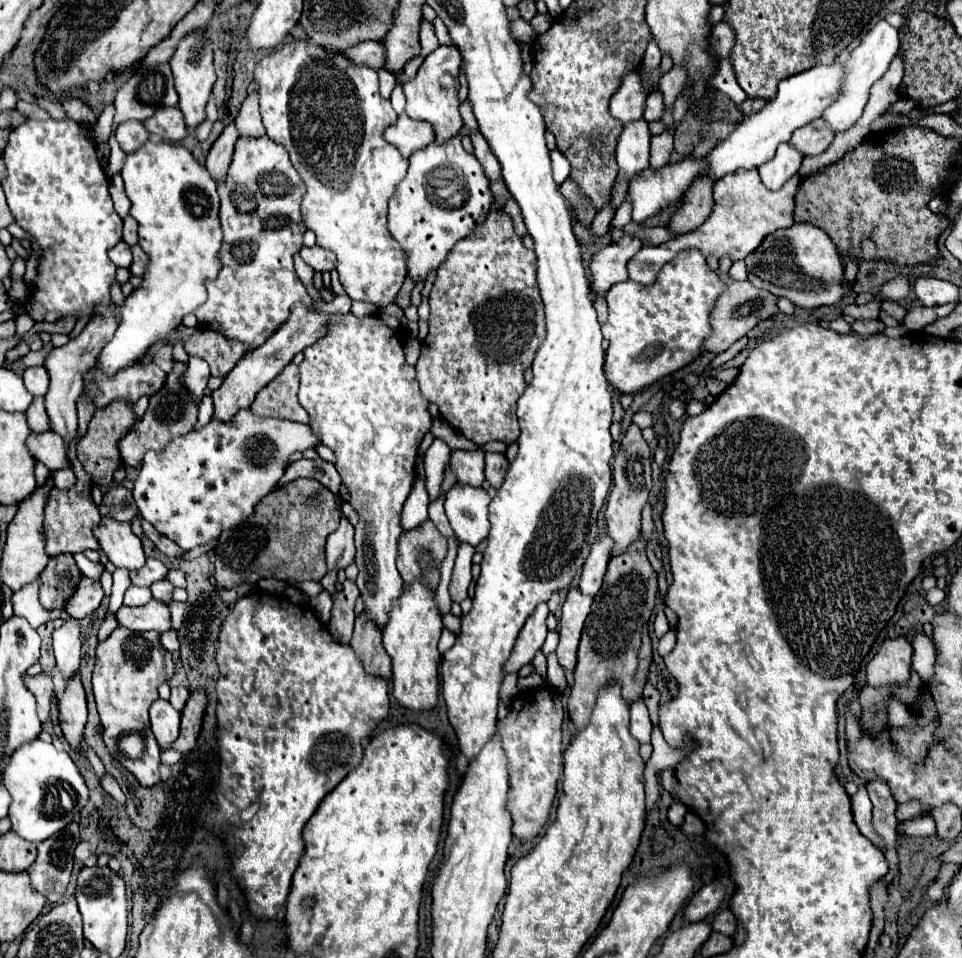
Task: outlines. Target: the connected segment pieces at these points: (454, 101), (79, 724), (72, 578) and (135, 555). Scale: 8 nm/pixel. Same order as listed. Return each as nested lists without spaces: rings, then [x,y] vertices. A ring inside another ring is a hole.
[[[439,45],[431,55],[427,55],[427,59],[419,67],[415,79],[409,79],[403,83],[403,91],[407,97],[405,113],[411,119],[429,121],[435,127],[435,135],[437,135],[435,141],[439,141],[439,143],[451,139],[463,127],[463,121],[459,115],[459,99],[457,99],[459,65],[461,65],[461,55],[459,55],[457,47],[455,45]]]
[[[75,675],[67,683],[65,693],[59,699],[59,723],[69,745],[75,751],[79,751],[83,743],[85,723],[87,723],[87,703],[85,703],[85,691],[79,681],[79,675]]]
[[[57,555],[51,557],[47,567],[39,575],[39,601],[47,611],[59,609],[63,611],[67,601],[77,591],[81,581],[81,571],[73,559],[73,555]]]
[[[103,517],[103,523],[95,527],[101,549],[107,553],[109,561],[115,567],[127,571],[141,569],[145,565],[145,551],[141,539],[131,531],[129,523],[119,523],[109,517]]]

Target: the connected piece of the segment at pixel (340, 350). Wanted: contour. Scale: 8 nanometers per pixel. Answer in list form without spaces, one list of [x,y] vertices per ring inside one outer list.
[[[353,313],[333,315],[327,325],[327,333],[313,345],[303,349],[303,361],[299,363],[301,387],[299,401],[309,413],[311,429],[323,445],[327,445],[337,461],[335,467],[349,489],[349,503],[359,513],[359,523],[355,525],[355,547],[357,547],[357,587],[365,599],[365,611],[379,627],[387,623],[387,613],[391,601],[401,595],[403,579],[397,569],[399,557],[399,537],[401,527],[401,507],[411,491],[415,479],[415,455],[425,433],[431,429],[429,401],[423,399],[419,383],[415,379],[415,367],[407,365],[403,339],[397,329],[387,327],[379,315],[365,315],[357,319]]]

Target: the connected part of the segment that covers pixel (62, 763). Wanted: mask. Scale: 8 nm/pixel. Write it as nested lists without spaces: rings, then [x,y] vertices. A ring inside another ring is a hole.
[[[41,739],[33,741],[33,743],[27,743],[25,747],[19,747],[11,761],[9,761],[9,767],[5,769],[5,785],[9,787],[9,793],[13,797],[13,803],[9,807],[9,819],[11,819],[11,829],[17,831],[17,835],[21,835],[23,839],[29,839],[33,843],[39,843],[39,841],[45,841],[47,837],[51,837],[53,833],[61,831],[61,827],[65,827],[67,823],[73,821],[73,815],[79,813],[85,803],[87,803],[87,787],[85,787],[85,781],[77,769],[77,765],[73,763],[73,759],[69,757],[67,751],[59,751],[55,749],[53,743],[45,743]],[[51,783],[69,783],[69,787],[73,789],[73,793],[79,795],[79,803],[81,807],[75,807],[73,811],[69,811],[67,815],[55,815],[55,817],[49,817],[45,815],[43,811],[43,803],[45,803],[45,793],[49,789]]]

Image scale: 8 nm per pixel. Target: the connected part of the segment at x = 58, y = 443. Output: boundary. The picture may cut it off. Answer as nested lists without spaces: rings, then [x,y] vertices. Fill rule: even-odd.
[[[47,431],[47,433],[31,433],[27,439],[27,447],[31,451],[31,455],[45,463],[51,471],[61,471],[69,467],[69,459],[67,459],[67,447],[65,441],[61,439],[61,435]]]

